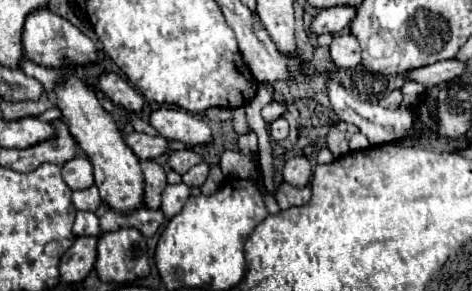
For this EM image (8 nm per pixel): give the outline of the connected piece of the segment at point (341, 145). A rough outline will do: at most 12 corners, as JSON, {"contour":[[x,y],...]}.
{"contour":[[339,122],[327,144],[335,158],[347,154],[347,142],[359,128]]}

